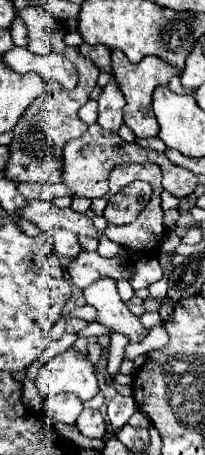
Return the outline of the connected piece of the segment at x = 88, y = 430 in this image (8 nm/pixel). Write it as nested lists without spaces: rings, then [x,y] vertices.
[[[84,409],[76,419],[76,427],[84,437],[98,437],[102,439],[106,433],[106,421],[96,409]]]

